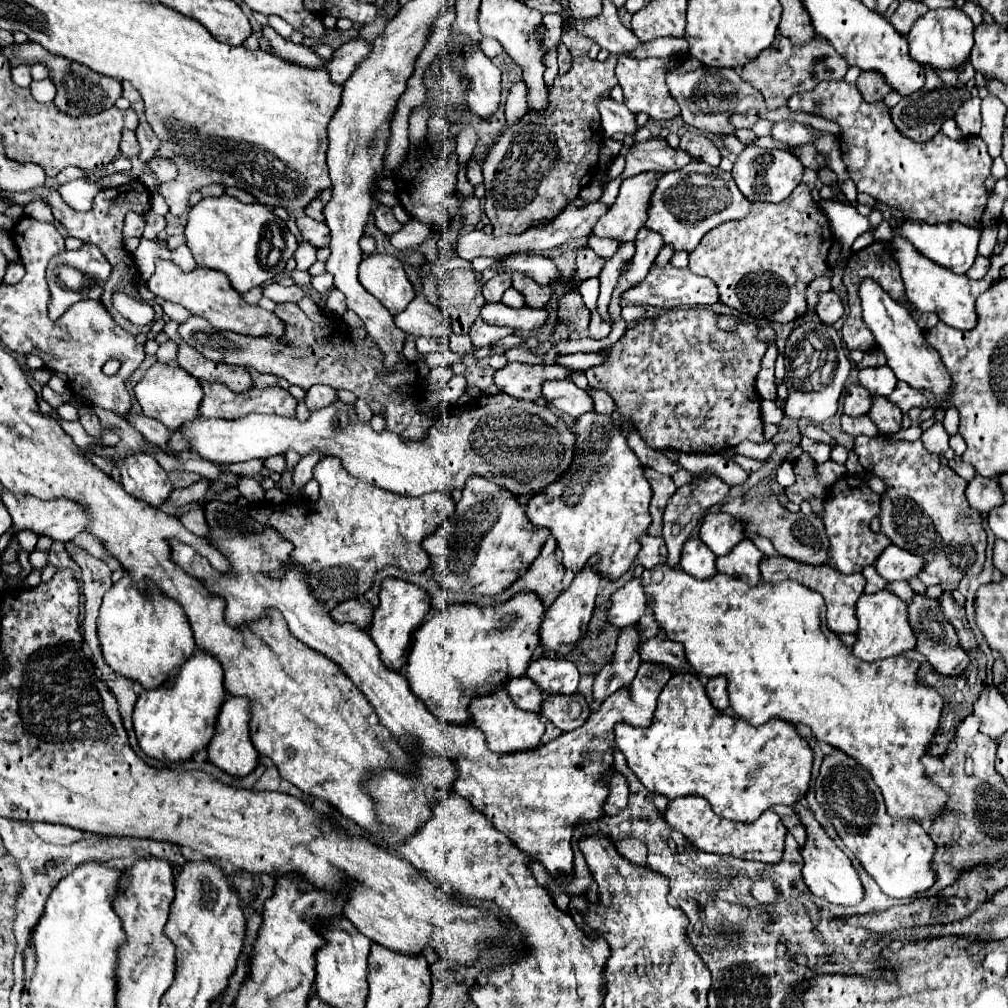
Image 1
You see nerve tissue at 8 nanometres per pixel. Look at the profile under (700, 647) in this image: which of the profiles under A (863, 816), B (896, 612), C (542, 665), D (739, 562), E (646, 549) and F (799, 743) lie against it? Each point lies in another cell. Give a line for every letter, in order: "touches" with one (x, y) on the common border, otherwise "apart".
A: touches (876, 786)
B: touches (874, 661)
C: apart
D: touches (738, 578)
E: touches (655, 566)
F: touches (765, 722)

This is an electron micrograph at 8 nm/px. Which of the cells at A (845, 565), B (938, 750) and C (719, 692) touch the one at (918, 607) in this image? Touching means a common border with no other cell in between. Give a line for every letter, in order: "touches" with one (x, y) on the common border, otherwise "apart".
A: apart
B: touches (954, 675)
C: apart

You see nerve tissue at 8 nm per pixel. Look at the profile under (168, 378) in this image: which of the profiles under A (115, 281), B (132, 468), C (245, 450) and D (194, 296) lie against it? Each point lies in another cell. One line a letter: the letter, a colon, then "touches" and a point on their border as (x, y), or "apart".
A: apart
B: apart
C: touches (189, 421)
D: apart

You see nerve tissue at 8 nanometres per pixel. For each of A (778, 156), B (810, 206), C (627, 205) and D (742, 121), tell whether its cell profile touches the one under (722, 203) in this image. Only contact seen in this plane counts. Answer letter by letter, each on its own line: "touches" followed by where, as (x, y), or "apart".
A: touches (739, 188)
B: touches (720, 224)
C: touches (649, 198)
D: apart

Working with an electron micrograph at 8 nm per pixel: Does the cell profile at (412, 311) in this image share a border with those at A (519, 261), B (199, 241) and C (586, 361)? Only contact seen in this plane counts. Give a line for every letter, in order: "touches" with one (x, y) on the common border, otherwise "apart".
A: apart
B: apart
C: apart

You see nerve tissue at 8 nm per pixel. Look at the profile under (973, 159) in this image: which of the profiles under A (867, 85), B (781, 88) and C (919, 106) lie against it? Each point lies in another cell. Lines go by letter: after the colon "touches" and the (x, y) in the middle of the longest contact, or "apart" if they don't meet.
A: touches (863, 98)
B: touches (814, 89)
C: touches (907, 136)

